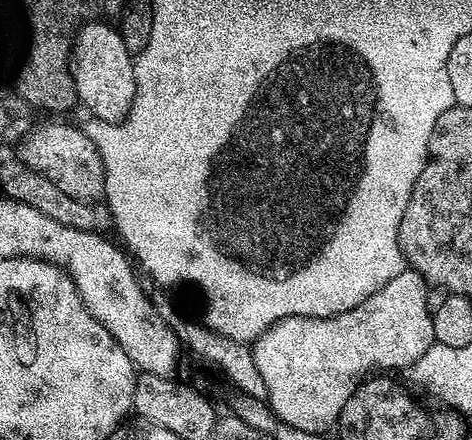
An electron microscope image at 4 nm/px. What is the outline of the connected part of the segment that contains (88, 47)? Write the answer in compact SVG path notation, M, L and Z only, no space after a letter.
M86 22L79 28L72 53L74 85L81 107L86 107L93 119L121 124L130 115L136 94L134 62L135 57L124 46L122 33L117 27Z

